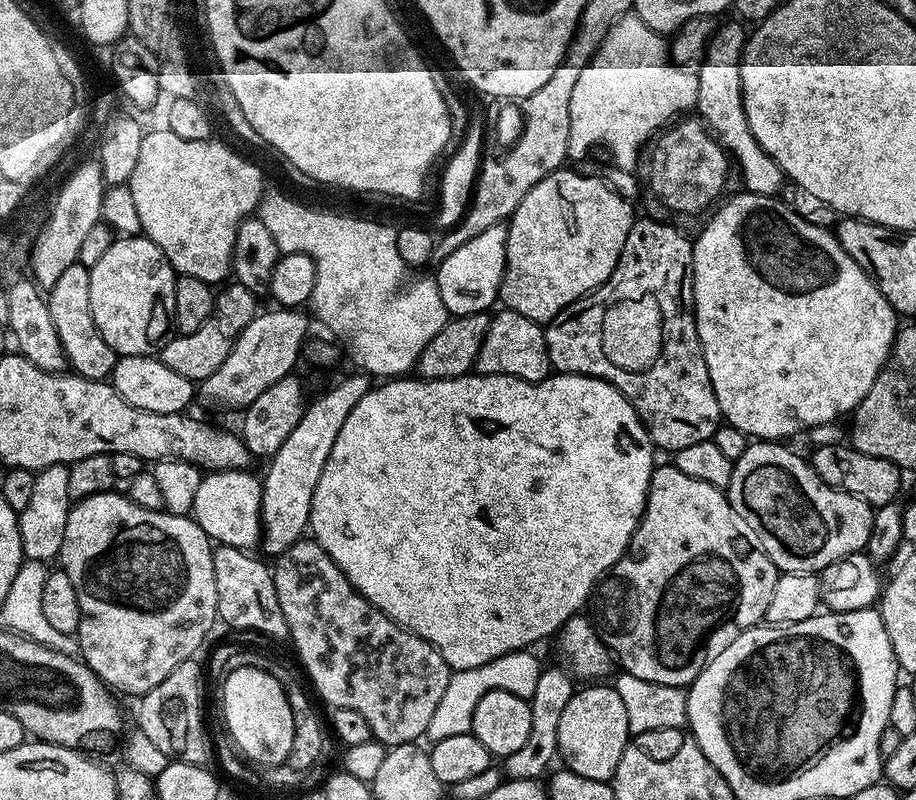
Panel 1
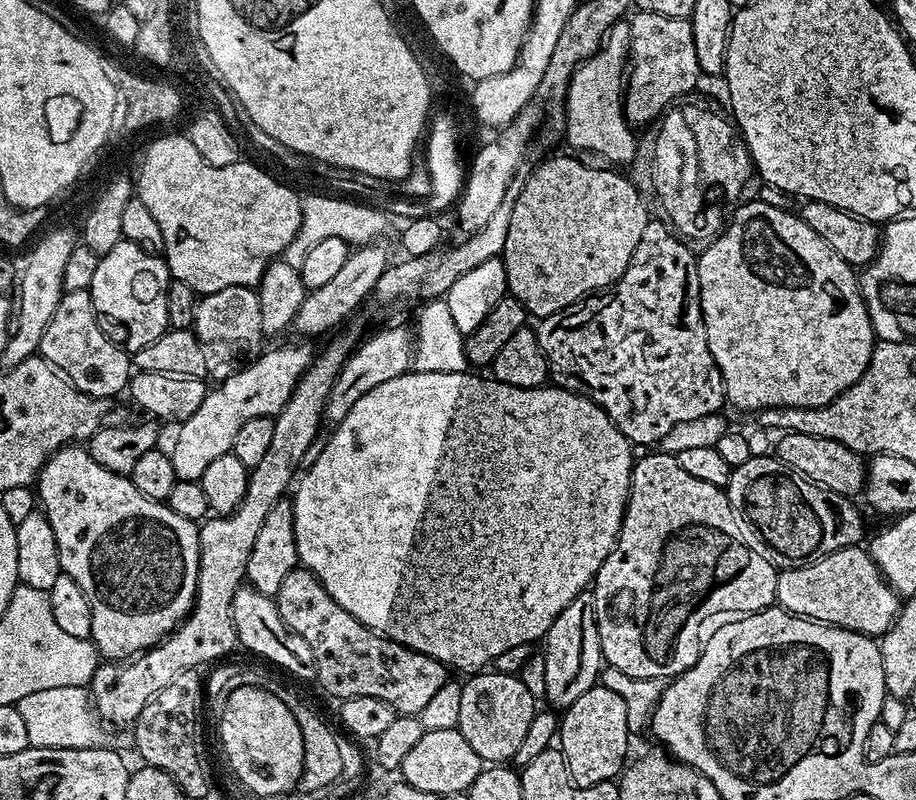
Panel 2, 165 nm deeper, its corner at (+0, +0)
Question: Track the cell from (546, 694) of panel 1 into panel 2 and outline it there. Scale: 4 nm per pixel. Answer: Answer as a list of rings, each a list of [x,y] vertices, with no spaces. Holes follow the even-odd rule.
[[[577,598],[570,602],[554,618],[550,630],[542,641],[542,655],[546,662],[546,688],[543,699],[549,700],[551,707],[556,710],[569,708],[586,690],[597,687],[602,671],[600,654],[600,639],[596,625],[596,606],[588,598]]]

